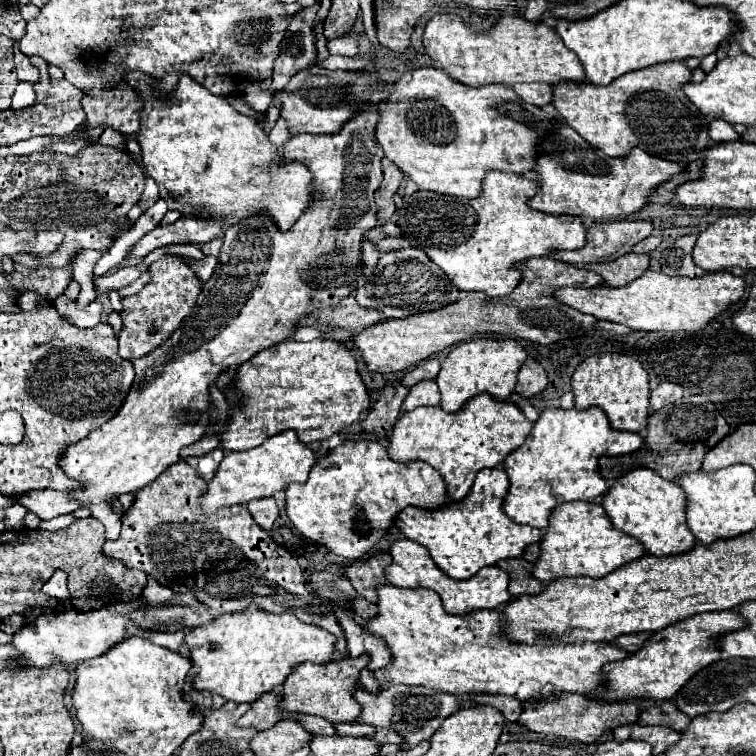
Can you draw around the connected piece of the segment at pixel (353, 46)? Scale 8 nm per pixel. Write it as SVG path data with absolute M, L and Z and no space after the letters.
M351 36L329 40L327 48L329 48L329 54L341 54L341 56L355 56L359 52L359 44Z

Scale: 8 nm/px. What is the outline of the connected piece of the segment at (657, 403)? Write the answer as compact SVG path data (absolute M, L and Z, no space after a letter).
M661 382L655 390L651 390L651 398L649 398L651 400L651 410L657 412L657 410L661 410L667 404L677 402L681 396L683 396L683 388L679 384Z

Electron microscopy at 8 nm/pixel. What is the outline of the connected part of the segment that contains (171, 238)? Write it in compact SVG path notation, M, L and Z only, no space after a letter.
M179 218L175 224L157 226L147 236L143 236L131 250L133 258L145 258L151 250L167 244L205 244L219 236L223 226L211 220L199 218Z

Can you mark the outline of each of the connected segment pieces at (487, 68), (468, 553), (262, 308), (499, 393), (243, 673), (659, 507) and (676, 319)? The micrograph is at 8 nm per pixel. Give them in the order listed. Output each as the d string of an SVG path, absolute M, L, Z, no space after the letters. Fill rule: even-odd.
M437 14L425 28L423 44L439 68L467 86L513 86L517 82L547 82L557 86L559 82L585 82L579 58L561 42L559 34L547 24L527 22L519 16L505 16L489 32L473 34L459 16Z
M485 468L477 474L471 494L461 500L447 504L439 510L405 508L395 526L405 538L425 546L433 562L453 580L467 580L481 568L493 566L503 558L519 558L529 544L541 542L543 530L531 526L519 526L503 512L503 500L507 496L509 480L503 468Z
M365 106L363 112L357 114L355 120L347 122L339 134L299 134L283 144L283 156L287 162L301 162L315 176L315 202L289 232L279 232L265 214L251 216L249 220L227 228L219 266L215 266L213 276L203 284L187 320L183 320L183 324L163 344L159 344L159 348L139 360L133 360L137 376L123 408L101 428L93 430L85 440L67 448L61 458L61 468L69 478L83 482L83 490L71 492L71 496L83 500L93 518L103 522L106 540L117 540L121 532L121 516L111 510L107 500L151 484L167 466L179 460L179 450L183 446L195 444L205 434L211 424L209 388L225 370L239 368L257 352L293 336L299 320L321 308L339 306L343 298L355 294L355 280L359 276L357 270L361 270L361 242L365 232L377 224L377 204L373 194L383 178L383 148L375 140L377 120L377 110ZM189 412L199 414L199 420L181 418Z
M475 338L457 344L441 362L437 384L441 392L441 408L445 412L457 412L467 400L477 394L491 394L497 400L507 400L515 390L515 380L527 354L513 338Z
M249 608L243 614L223 614L211 624L187 630L185 642L193 666L199 668L199 674L193 678L197 690L219 694L237 704L251 704L261 694L281 688L295 666L303 662L331 662L337 638L319 626L301 622L295 614L269 614Z
M635 468L623 478L617 478L603 496L603 508L607 510L613 526L643 542L647 552L653 556L685 554L695 546L697 540L687 528L683 504L687 504L687 498L679 484L663 480L649 468Z
M649 270L623 288L559 288L555 298L583 314L593 314L599 320L625 324L641 332L699 332L731 304L737 304L745 296L745 286L741 276L727 270L709 272L703 278L671 278Z

